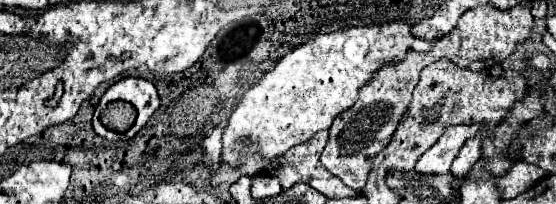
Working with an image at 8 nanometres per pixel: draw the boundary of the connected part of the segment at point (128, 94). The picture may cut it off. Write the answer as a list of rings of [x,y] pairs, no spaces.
[[[122,78],[118,80],[116,84],[112,84],[104,96],[102,96],[102,102],[104,100],[126,100],[130,102],[136,112],[138,112],[138,118],[136,118],[136,126],[130,128],[128,132],[124,134],[118,134],[118,140],[128,140],[132,138],[146,122],[148,118],[158,110],[160,106],[160,98],[158,98],[158,92],[156,92],[156,86],[144,78]]]

